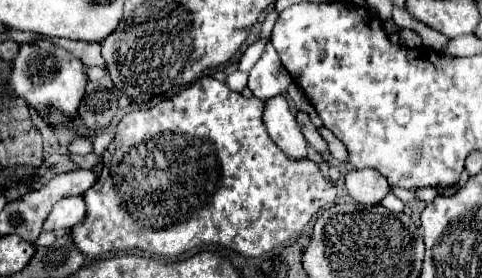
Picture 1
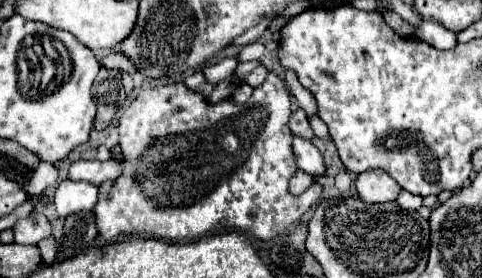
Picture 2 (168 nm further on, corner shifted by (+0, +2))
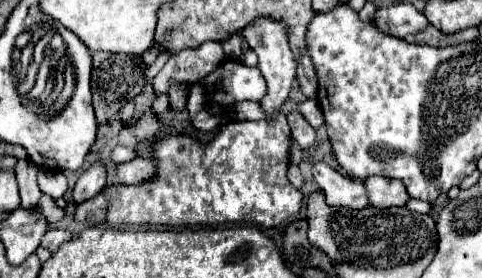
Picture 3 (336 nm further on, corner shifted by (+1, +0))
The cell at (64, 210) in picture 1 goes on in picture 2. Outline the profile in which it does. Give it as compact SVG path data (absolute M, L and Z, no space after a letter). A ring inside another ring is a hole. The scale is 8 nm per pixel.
M65 180L57 186L53 196L53 204L61 218L67 218L69 214L77 212L91 212L95 202L97 202L97 186L91 186L87 182Z

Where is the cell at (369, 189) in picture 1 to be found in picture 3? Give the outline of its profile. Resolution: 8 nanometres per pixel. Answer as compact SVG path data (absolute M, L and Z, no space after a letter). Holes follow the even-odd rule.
M370 176L366 182L370 204L374 208L392 208L392 206L406 206L410 200L406 186L400 180L382 178L382 176Z

